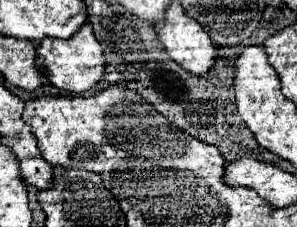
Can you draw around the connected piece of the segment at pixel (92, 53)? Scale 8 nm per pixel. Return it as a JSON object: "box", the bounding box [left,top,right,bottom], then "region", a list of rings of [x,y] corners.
{"box":[36,22,104,94],"region":[[[84,22],[82,28],[68,40],[44,38],[36,48],[38,48],[38,66],[46,70],[48,80],[60,90],[84,94],[90,88],[94,88],[104,74],[104,54],[98,40],[94,38],[90,22]]]}

